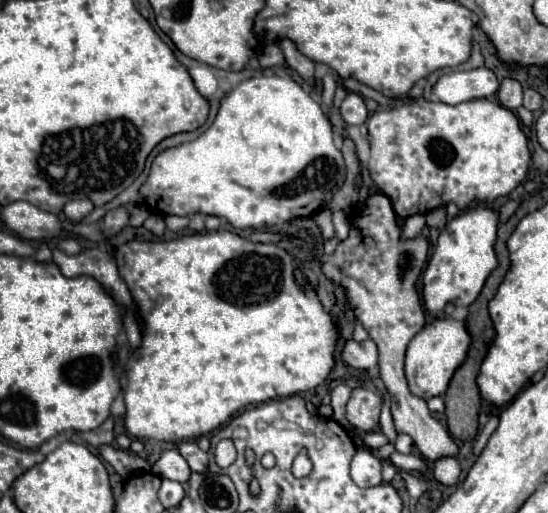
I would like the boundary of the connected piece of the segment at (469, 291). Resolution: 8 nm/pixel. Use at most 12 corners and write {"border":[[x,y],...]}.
{"border":[[460,212],[422,274],[430,316],[470,306],[498,264],[496,212]]}

